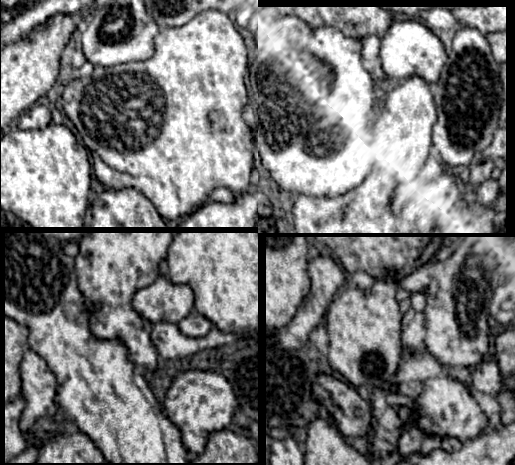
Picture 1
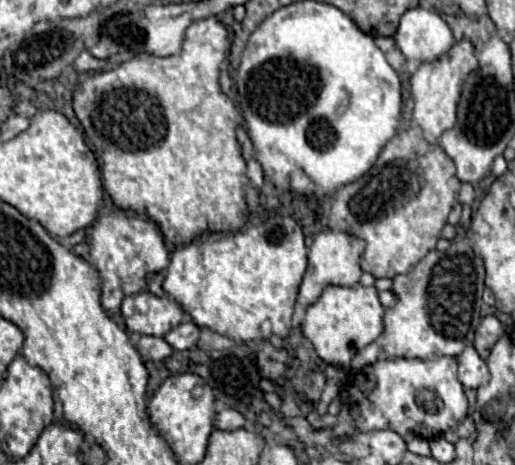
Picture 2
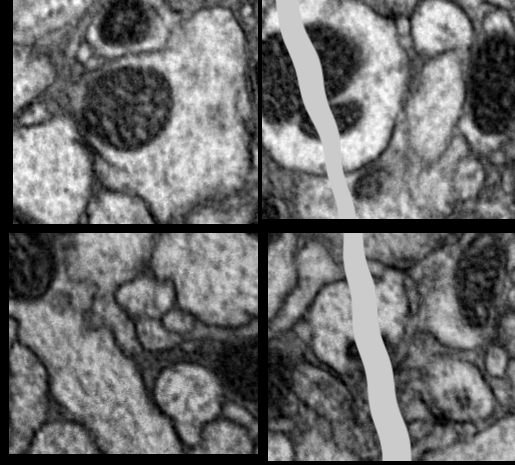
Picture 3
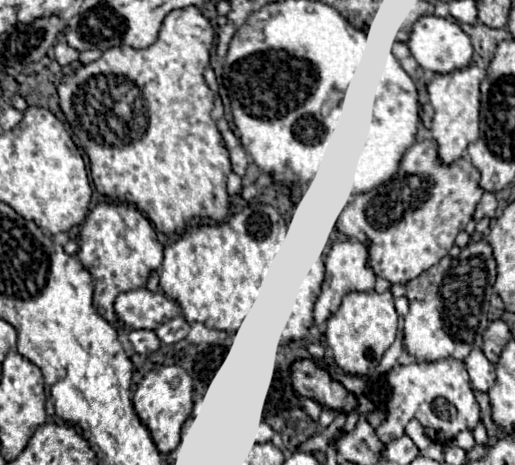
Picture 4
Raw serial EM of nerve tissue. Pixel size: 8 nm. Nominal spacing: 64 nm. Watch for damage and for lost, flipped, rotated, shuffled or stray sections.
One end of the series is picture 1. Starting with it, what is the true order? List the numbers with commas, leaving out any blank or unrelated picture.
1, 3, 4, 2

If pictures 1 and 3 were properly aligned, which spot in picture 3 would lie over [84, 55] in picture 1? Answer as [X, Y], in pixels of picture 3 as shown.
[88, 50]

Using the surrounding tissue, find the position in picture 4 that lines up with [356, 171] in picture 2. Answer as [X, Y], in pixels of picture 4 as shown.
[375, 179]

